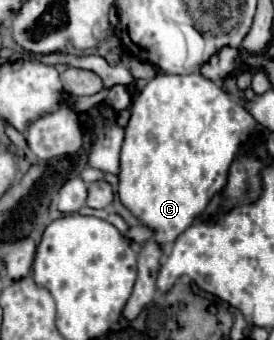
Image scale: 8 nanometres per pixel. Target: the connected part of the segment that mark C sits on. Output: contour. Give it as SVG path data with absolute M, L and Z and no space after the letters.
M159 72L151 78L135 96L131 104L131 118L125 128L125 140L121 148L121 172L119 172L119 198L133 216L143 220L149 228L155 228L155 240L159 244L173 242L183 230L187 230L197 214L201 214L211 198L225 188L229 168L241 148L249 142L255 118L243 104L231 100L231 96L213 80L207 80L201 72L189 76L175 76Z

